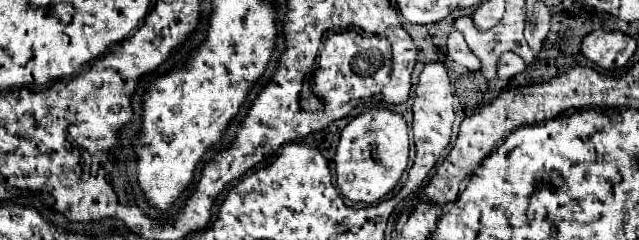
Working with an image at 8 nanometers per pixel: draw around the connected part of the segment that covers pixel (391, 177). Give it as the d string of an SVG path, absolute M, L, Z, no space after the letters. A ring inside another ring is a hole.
M372 110L354 118L340 132L336 148L336 182L346 198L352 202L374 204L400 182L409 158L409 130L406 120L392 110Z

